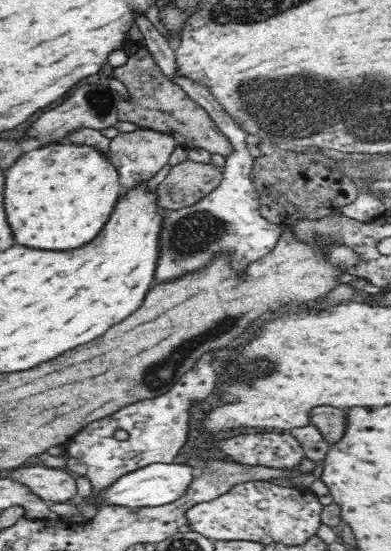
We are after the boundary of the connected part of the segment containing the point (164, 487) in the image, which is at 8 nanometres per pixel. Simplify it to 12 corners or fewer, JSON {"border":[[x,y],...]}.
{"border":[[156,462],[124,474],[96,497],[132,510],[187,493],[189,464]]}

